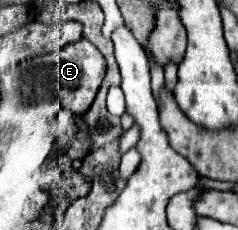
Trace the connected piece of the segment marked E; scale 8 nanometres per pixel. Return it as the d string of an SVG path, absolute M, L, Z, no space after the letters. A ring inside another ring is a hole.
M81 38L73 44L63 46L61 50L53 50L49 54L29 60L29 68L21 78L23 84L19 86L21 104L29 106L33 100L45 102L51 98L59 98L63 108L71 110L77 116L83 116L87 108L93 104L93 98L97 96L103 76L105 76L103 54L87 38Z

